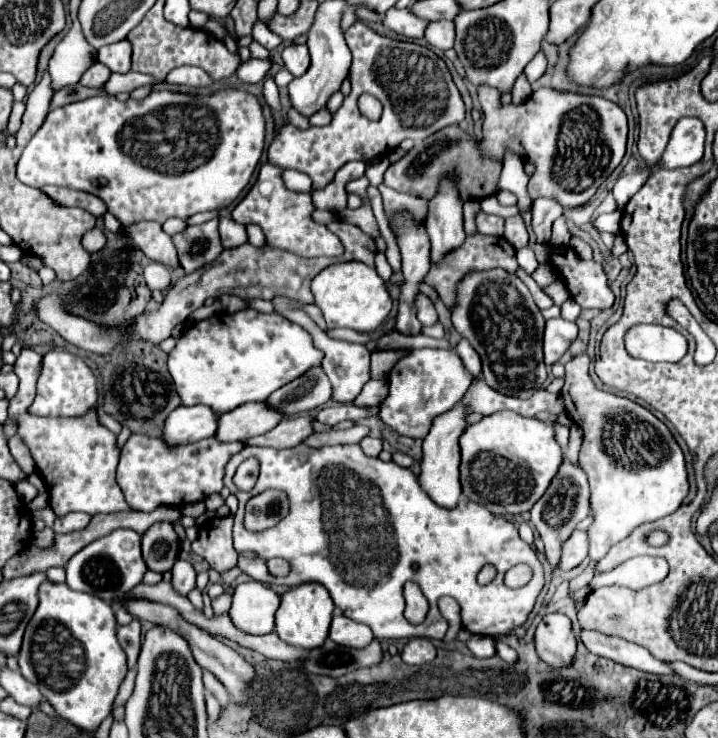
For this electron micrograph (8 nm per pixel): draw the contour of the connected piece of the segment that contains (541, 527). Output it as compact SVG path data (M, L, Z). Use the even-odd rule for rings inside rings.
M564 461L558 475L552 479L546 495L538 499L538 503L530 511L532 523L536 531L540 533L546 549L546 559L552 569L558 567L560 563L560 553L562 553L562 543L572 535L576 525L590 515L590 487L586 481L586 473L578 467L572 465L570 461Z

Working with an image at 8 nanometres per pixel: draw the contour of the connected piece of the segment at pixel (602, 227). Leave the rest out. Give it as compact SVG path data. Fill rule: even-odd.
M616 210L610 214L602 214L596 219L596 229L599 232L610 232L616 234L620 231L622 211Z

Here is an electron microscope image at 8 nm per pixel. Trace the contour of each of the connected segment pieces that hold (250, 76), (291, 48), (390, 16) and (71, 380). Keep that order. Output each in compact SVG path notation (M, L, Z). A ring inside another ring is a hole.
M250 59L238 67L236 75L246 83L258 83L258 81L266 79L270 67L272 67L270 59Z
M288 45L284 51L282 51L282 59L284 59L284 65L286 69L298 77L298 75L304 75L310 67L310 55L308 55L308 47L306 45Z
M392 7L392 9L386 11L384 25L394 29L398 35L408 37L408 39L420 39L420 37L424 37L428 21L418 17L418 15L414 15L410 7L406 7L406 9Z
M46 353L44 367L37 381L36 396L29 413L43 417L76 417L76 415L82 417L88 413L88 409L96 409L96 407L98 407L98 383L96 383L96 375L84 363L84 359L72 353Z

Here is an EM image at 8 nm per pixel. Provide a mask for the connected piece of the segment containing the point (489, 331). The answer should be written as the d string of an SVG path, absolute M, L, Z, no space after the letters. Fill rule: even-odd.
M502 269L466 275L462 287L458 287L458 307L452 311L452 323L478 351L482 359L482 377L492 389L528 399L546 381L542 357L546 319L534 305L528 287L516 275Z

